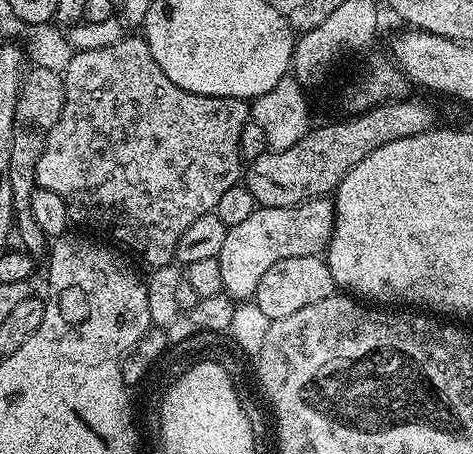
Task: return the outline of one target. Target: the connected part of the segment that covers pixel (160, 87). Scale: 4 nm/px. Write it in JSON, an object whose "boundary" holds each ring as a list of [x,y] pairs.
{"boundary":[[[125,35],[118,43],[110,43],[110,47],[98,47],[94,51],[81,49],[73,52],[70,67],[63,73],[64,106],[62,115],[58,115],[58,123],[54,123],[54,131],[50,131],[50,139],[46,139],[46,151],[42,151],[42,159],[38,159],[36,183],[46,191],[55,191],[66,203],[68,220],[73,226],[85,225],[96,233],[105,233],[109,242],[117,246],[125,245],[132,253],[137,253],[148,267],[173,264],[178,241],[194,223],[194,219],[202,219],[202,215],[213,212],[228,188],[234,187],[242,177],[242,158],[238,139],[242,139],[242,127],[250,120],[250,105],[242,97],[211,97],[198,95],[178,87],[178,83],[170,83],[166,79],[166,71],[158,67],[154,55],[150,55],[150,47],[143,36]]]}

